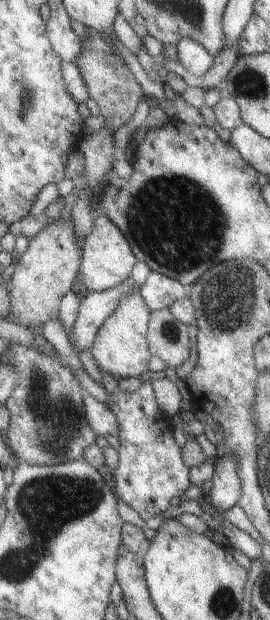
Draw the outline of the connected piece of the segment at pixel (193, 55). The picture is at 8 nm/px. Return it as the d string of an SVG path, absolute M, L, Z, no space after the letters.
M187 38L177 46L180 62L191 75L205 76L214 68L216 56L199 41Z

